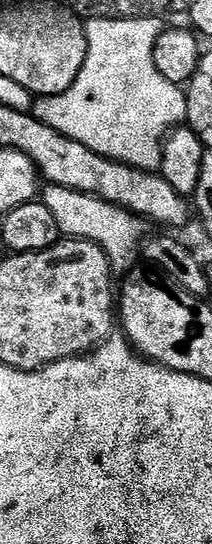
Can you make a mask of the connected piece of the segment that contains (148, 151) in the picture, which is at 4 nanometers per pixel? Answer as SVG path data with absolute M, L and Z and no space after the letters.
M104 17L88 20L85 28L87 58L81 67L81 75L77 75L69 91L56 97L38 98L34 102L33 116L61 131L61 135L69 135L69 139L85 143L85 147L89 147L89 151L97 151L97 155L132 165L135 169L158 170L167 134L180 128L187 120L186 92L180 86L169 83L169 79L157 71L157 63L153 63L153 47L160 30L147 29L151 27L146 21L112 21Z

